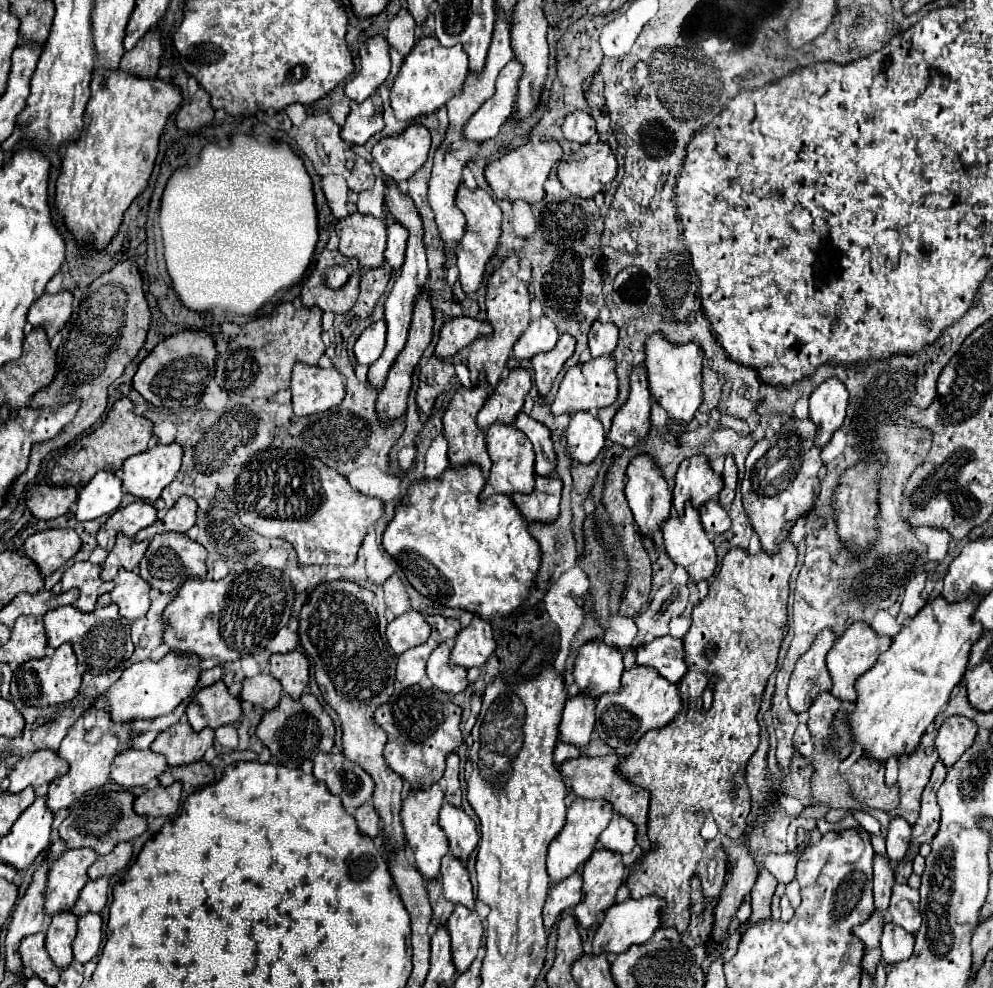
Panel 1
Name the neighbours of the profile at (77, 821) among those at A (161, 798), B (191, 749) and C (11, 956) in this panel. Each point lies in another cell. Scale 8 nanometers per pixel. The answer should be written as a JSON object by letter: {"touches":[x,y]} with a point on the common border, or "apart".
{"A":{"touches":[136,812]},"B":"apart","C":{"touches":[63,840]}}

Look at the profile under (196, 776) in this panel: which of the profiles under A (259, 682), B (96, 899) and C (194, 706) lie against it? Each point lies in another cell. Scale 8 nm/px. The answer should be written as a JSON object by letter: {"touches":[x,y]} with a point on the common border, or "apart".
{"A":"apart","B":"apart","C":"apart"}

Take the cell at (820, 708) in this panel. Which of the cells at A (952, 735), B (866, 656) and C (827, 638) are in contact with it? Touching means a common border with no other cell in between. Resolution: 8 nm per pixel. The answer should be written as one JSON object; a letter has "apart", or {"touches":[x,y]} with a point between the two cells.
{"A":"apart","B":{"touches":[834,696]},"C":{"touches":[815,697]}}

